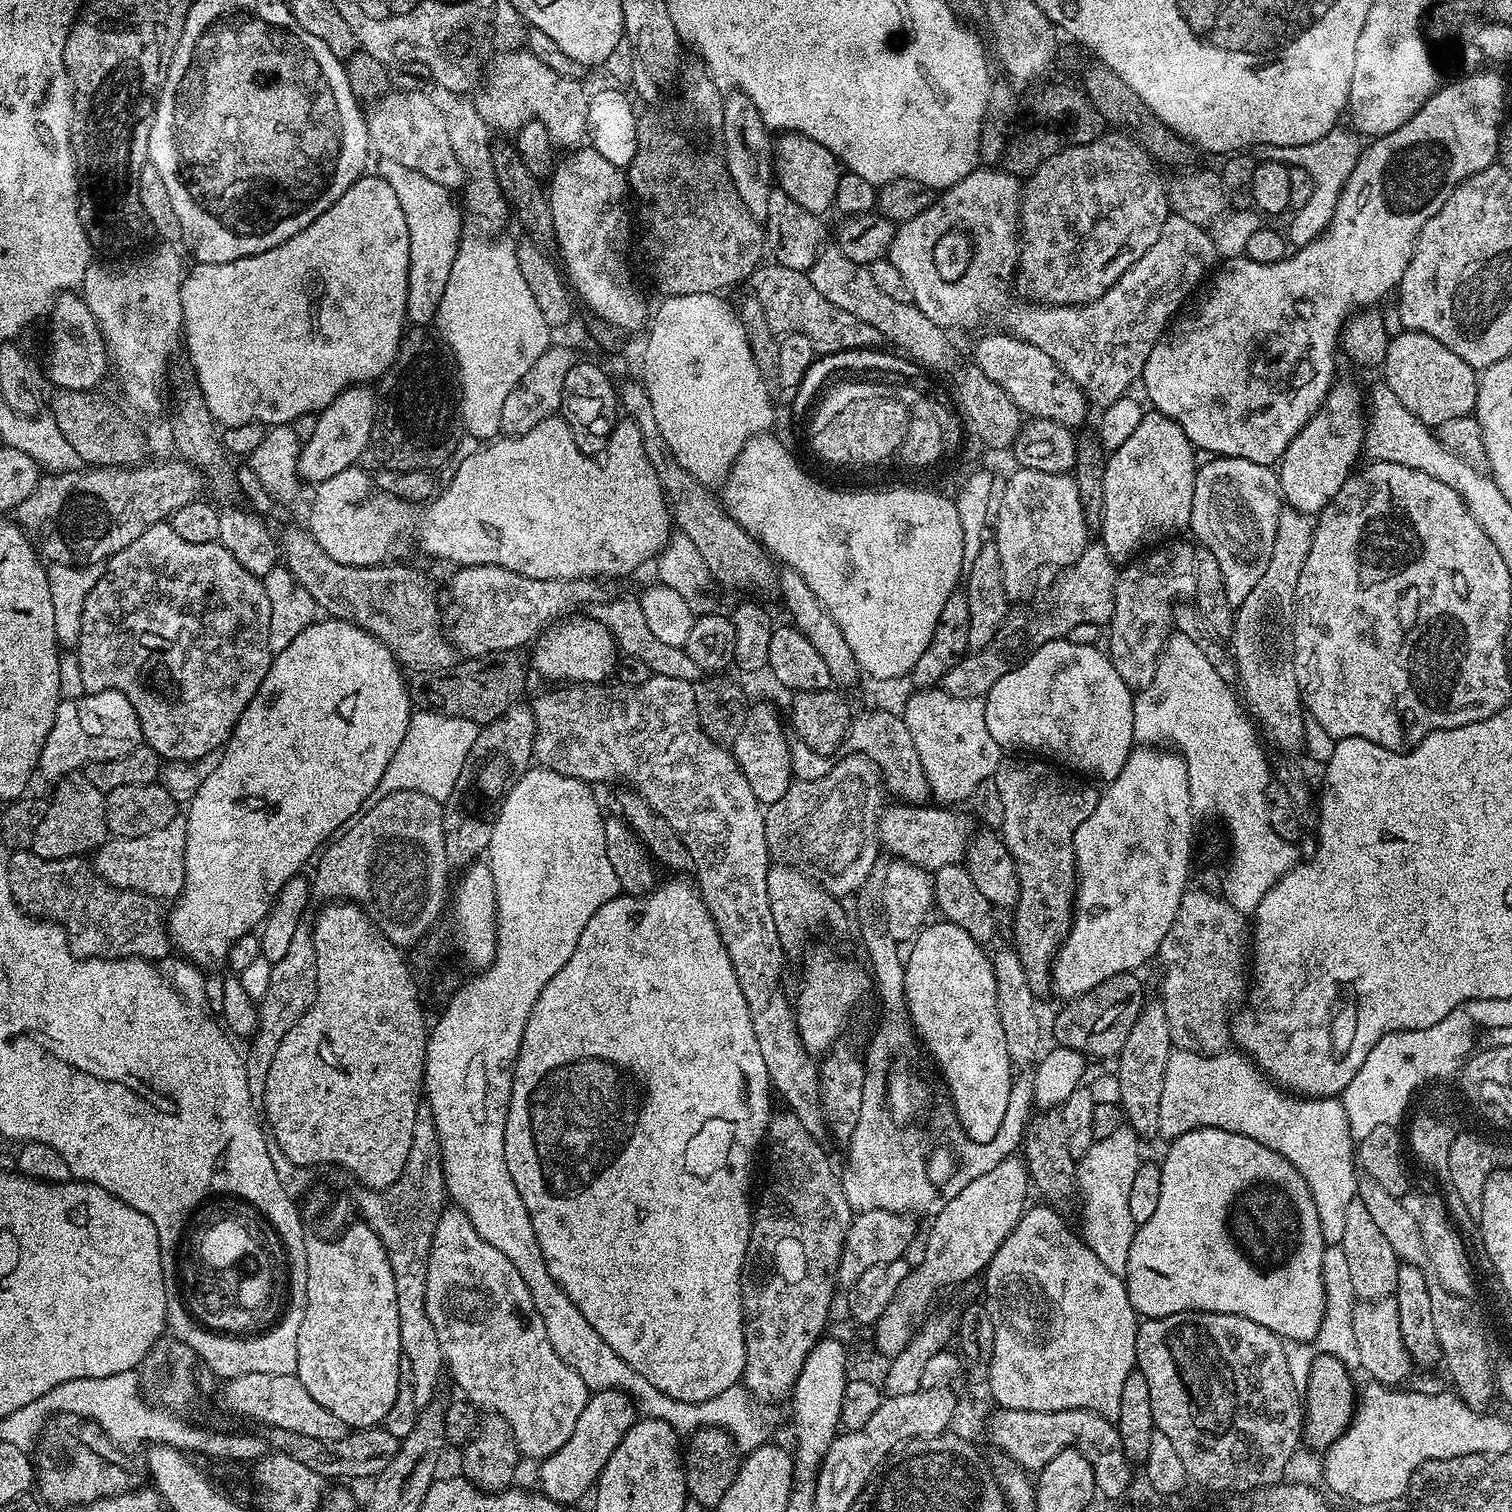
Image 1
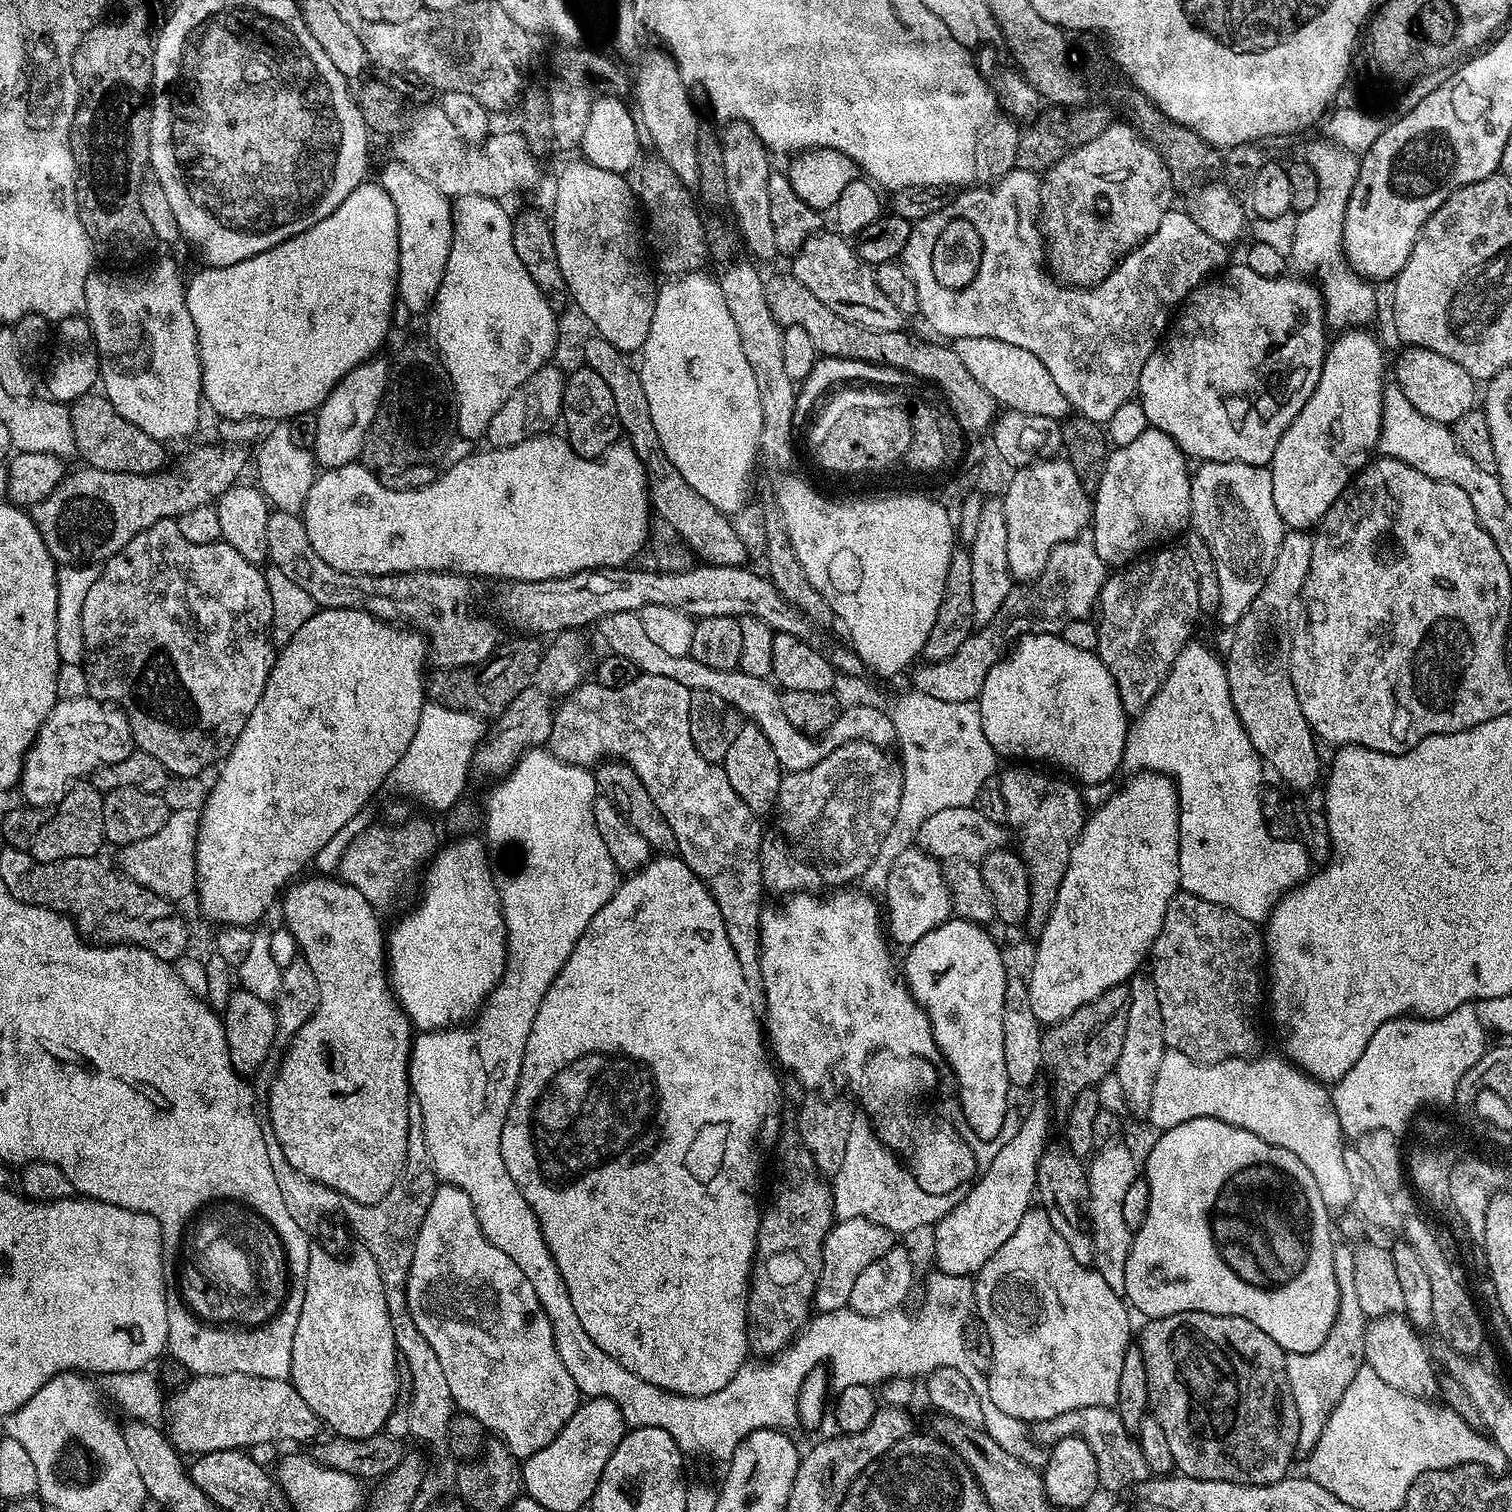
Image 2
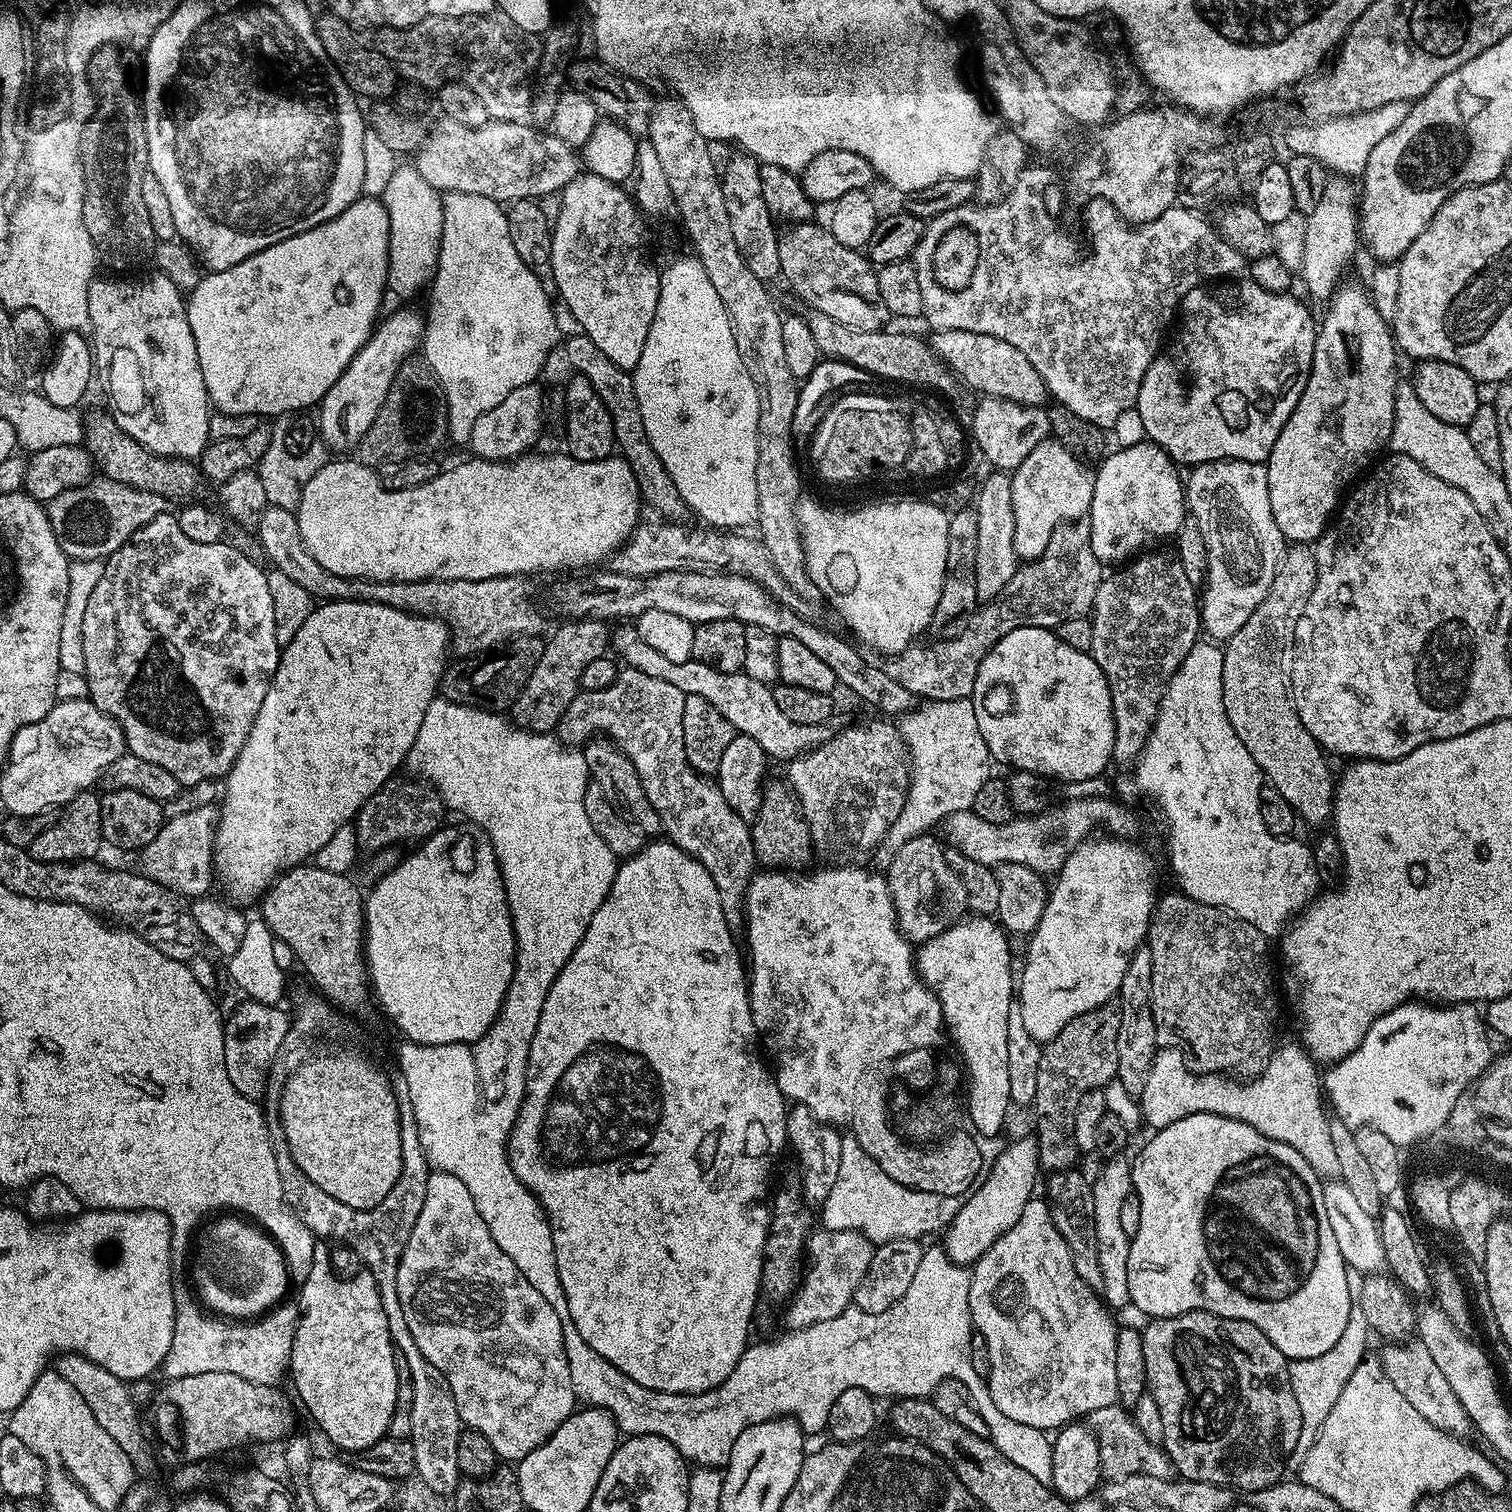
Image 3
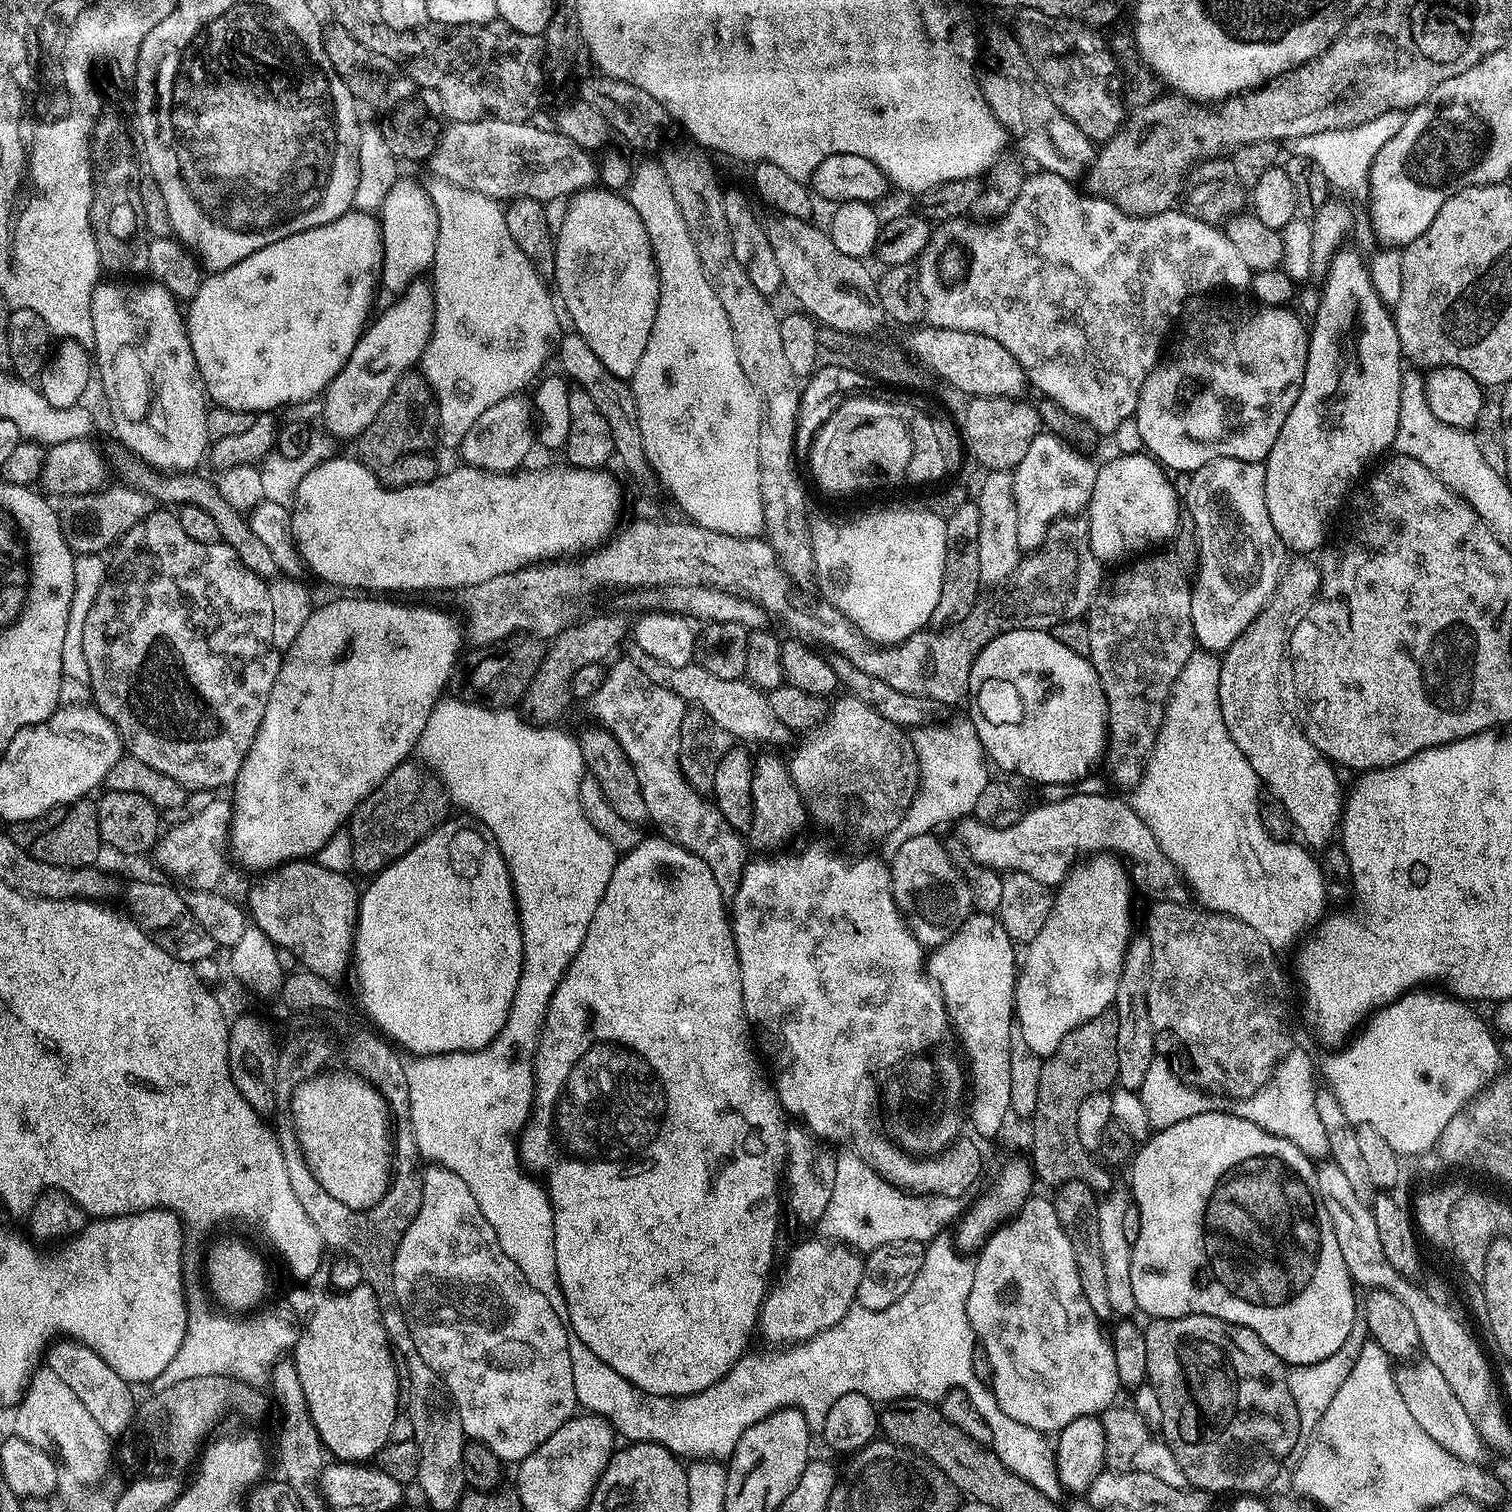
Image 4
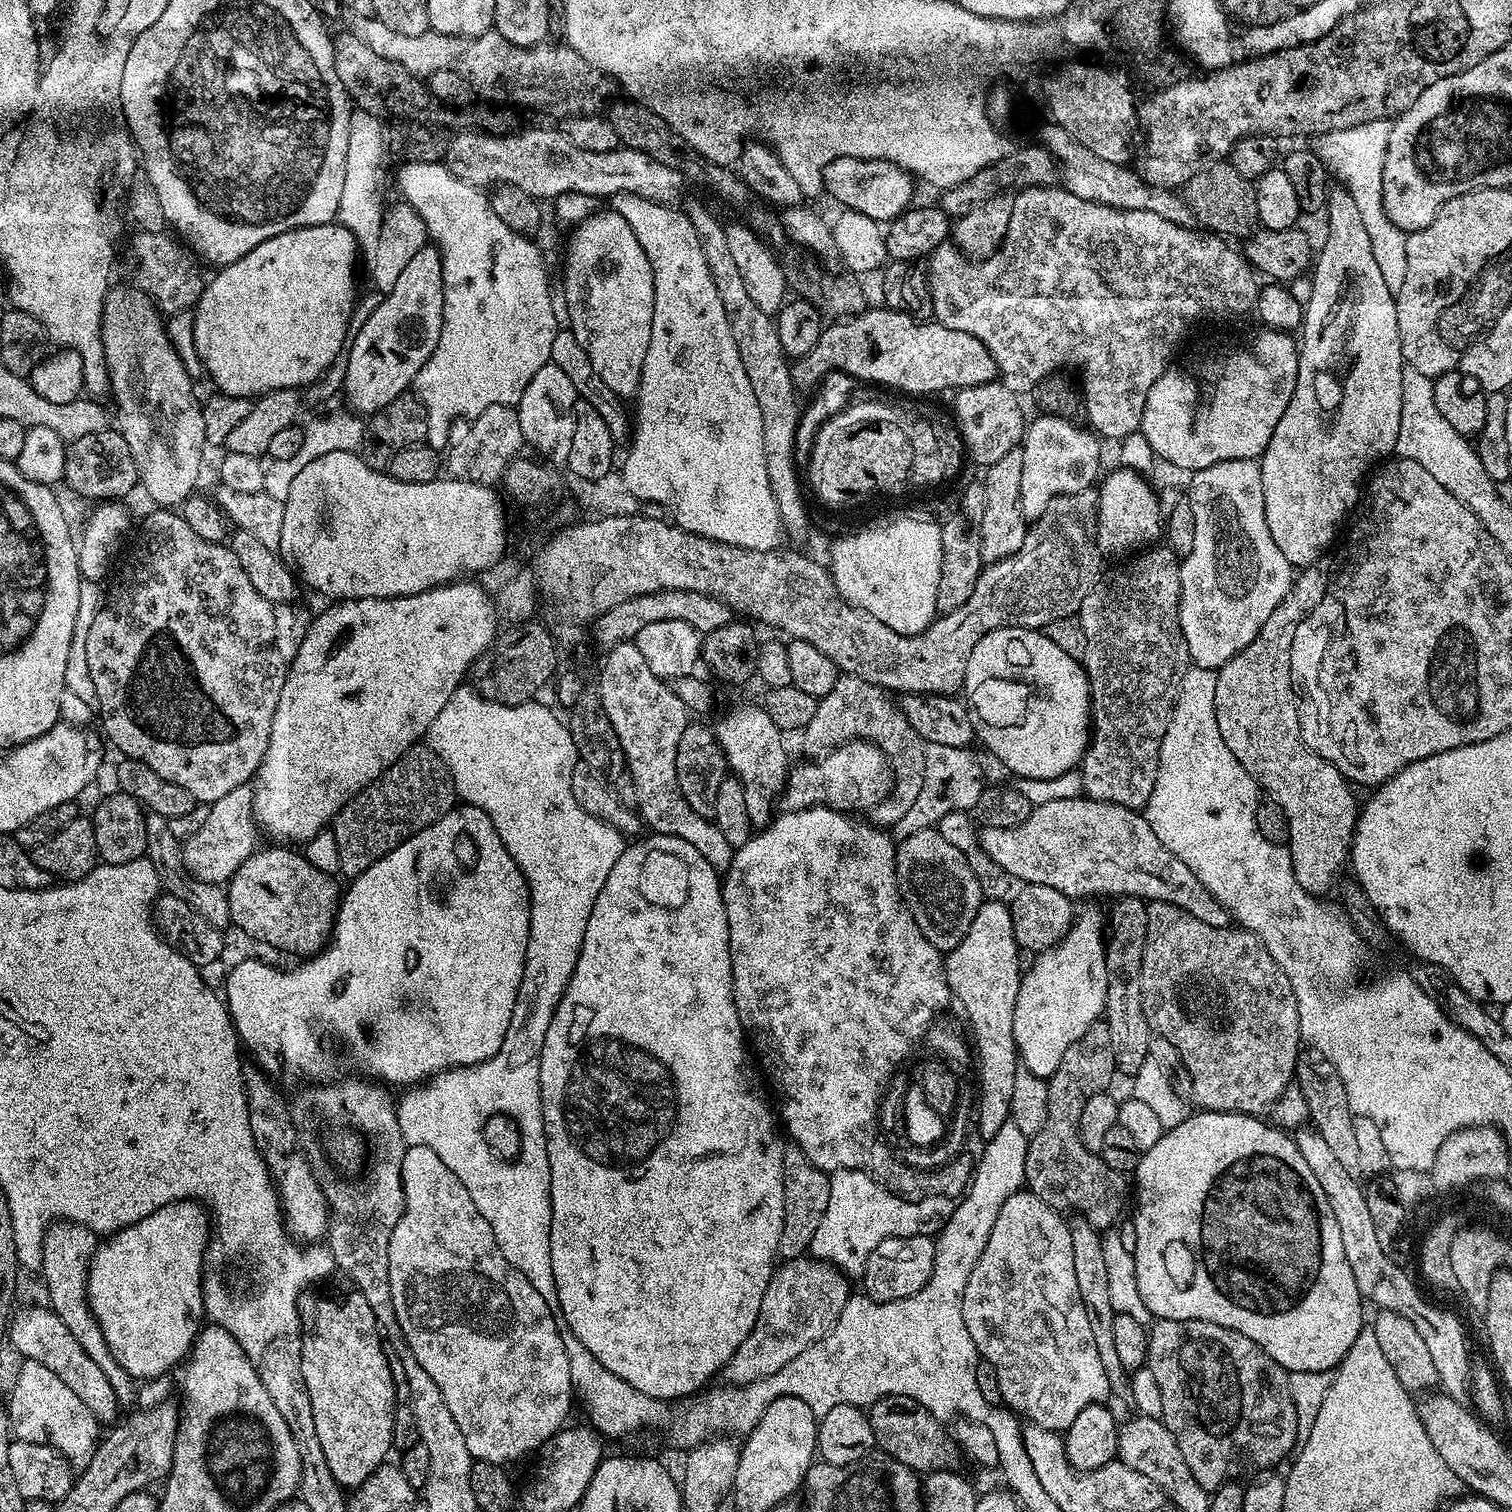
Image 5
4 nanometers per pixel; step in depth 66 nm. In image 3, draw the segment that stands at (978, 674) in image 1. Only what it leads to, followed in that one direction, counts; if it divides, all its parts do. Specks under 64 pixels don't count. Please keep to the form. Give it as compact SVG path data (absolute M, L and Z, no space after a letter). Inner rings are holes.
M1081 546L1081 548L1056 547L1048 547L1037 560L1021 563L1017 567L1014 578L1010 578L1010 582L1006 582L1004 589L993 600L981 603L977 607L963 627L959 629L961 632L956 637L953 635L951 638L936 638L931 641L933 644L913 642L903 648L901 652L895 653L889 659L892 660L889 664L883 665L884 672L890 678L894 678L894 682L906 686L906 690L910 690L910 694L923 698L925 701L958 700L971 697L978 664L988 653L989 647L1006 634L1010 634L1010 630L1019 628L1051 628L1055 630L1062 622L1066 622L1070 618L1078 618L1091 613L1092 603L1102 579L1100 560L1094 558L1094 550L1087 546Z

